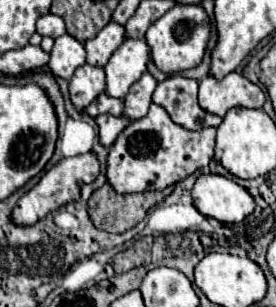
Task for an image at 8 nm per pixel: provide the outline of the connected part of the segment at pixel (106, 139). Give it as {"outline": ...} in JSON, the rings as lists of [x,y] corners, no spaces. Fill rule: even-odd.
{"outline":[[[105,113],[105,115],[97,115],[95,123],[99,125],[99,143],[105,149],[109,149],[113,145],[113,141],[117,139],[117,135],[125,129],[129,119],[127,117],[113,117],[113,115]]]}

